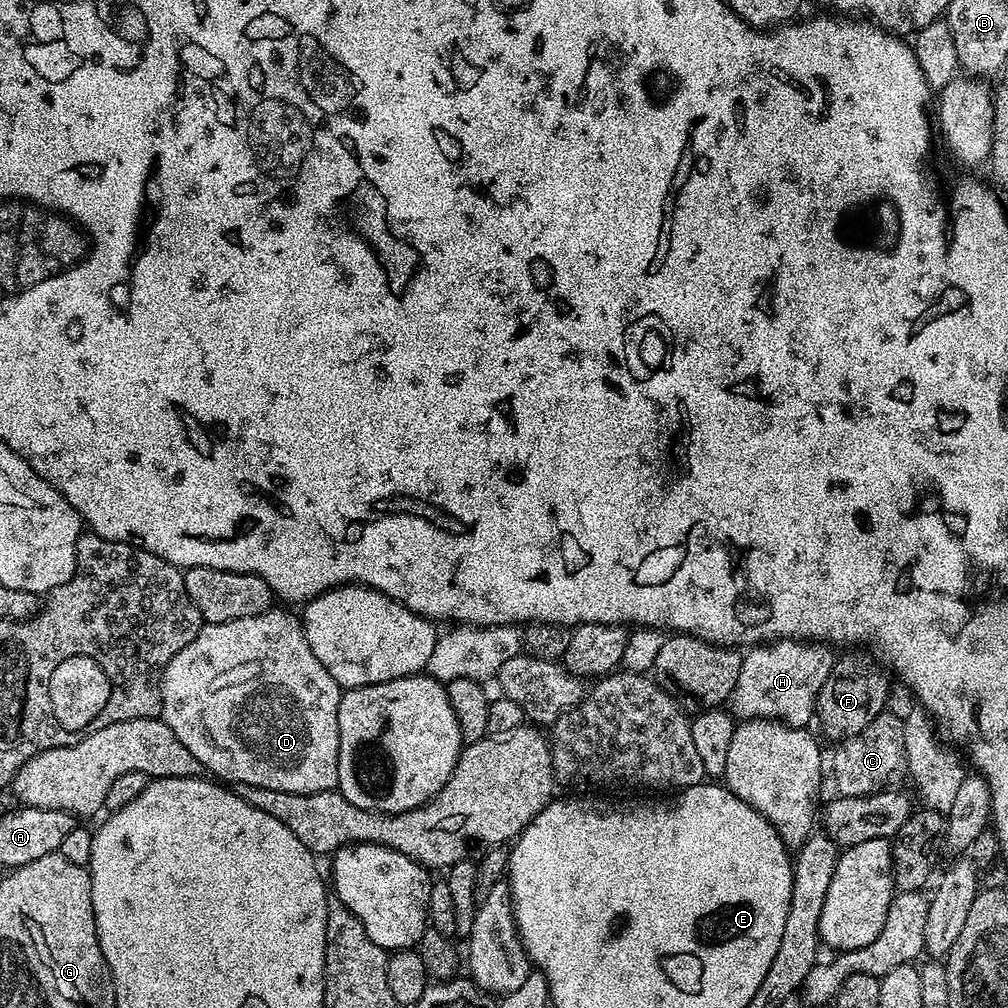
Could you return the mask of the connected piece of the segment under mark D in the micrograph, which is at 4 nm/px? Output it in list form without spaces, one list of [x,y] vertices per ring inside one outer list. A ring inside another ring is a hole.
[[[279,606],[267,612],[251,616],[227,620],[221,624],[204,624],[190,642],[190,646],[182,646],[174,658],[164,667],[160,674],[160,689],[162,690],[162,706],[160,716],[164,724],[174,730],[174,738],[202,762],[204,772],[211,774],[217,781],[227,782],[235,786],[262,786],[266,790],[286,790],[290,794],[314,794],[315,792],[330,792],[338,785],[338,706],[342,689],[338,681],[314,658],[314,650],[310,650],[310,642],[306,642],[304,626],[299,615],[291,616],[283,612]]]

